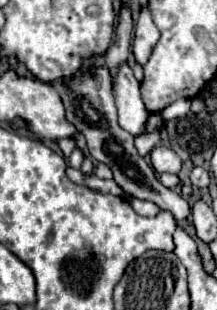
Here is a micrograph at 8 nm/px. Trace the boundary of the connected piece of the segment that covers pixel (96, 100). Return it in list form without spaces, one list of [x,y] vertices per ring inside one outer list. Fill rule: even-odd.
[[[92,61],[92,65],[88,69],[82,69],[80,73],[76,73],[74,77],[68,77],[62,83],[62,93],[64,93],[64,107],[66,107],[68,121],[74,123],[80,129],[80,133],[84,133],[90,155],[96,161],[106,163],[112,169],[114,181],[130,197],[146,199],[146,201],[156,203],[164,211],[172,211],[176,221],[186,219],[190,213],[188,201],[182,199],[176,191],[166,189],[156,179],[154,169],[138,155],[138,151],[134,147],[134,137],[130,133],[124,133],[124,129],[120,129],[118,113],[116,113],[116,105],[114,105],[114,97],[112,97],[112,81],[110,81],[108,67],[100,65],[98,61]]]

